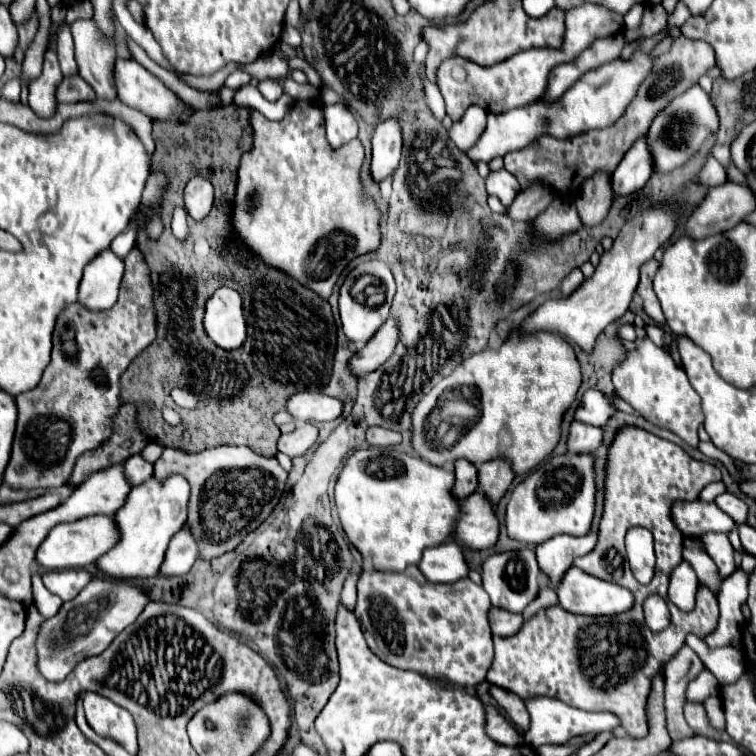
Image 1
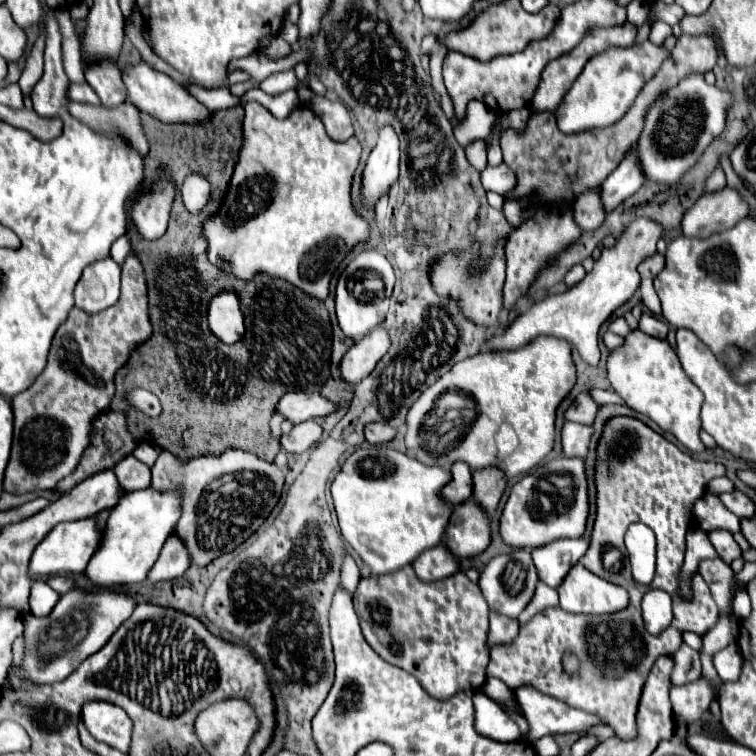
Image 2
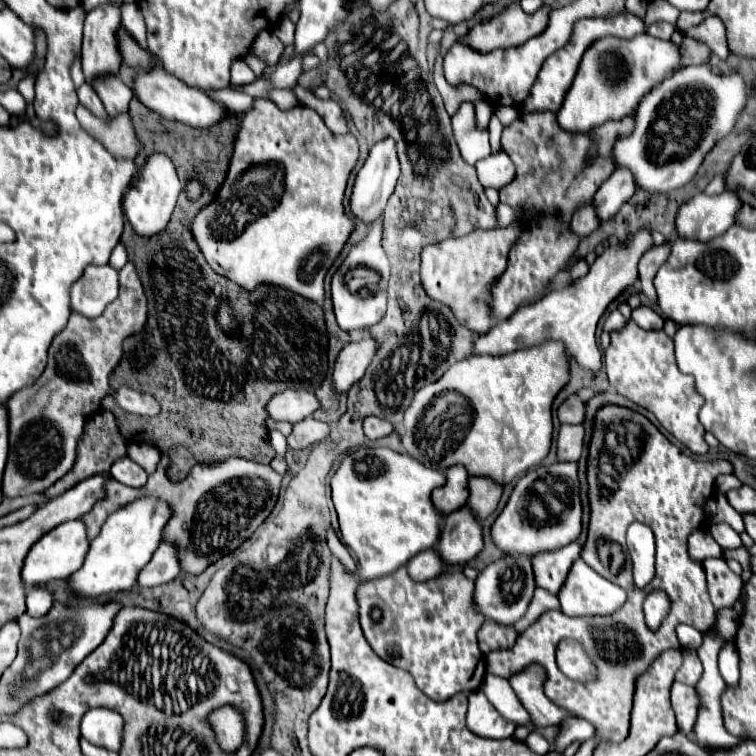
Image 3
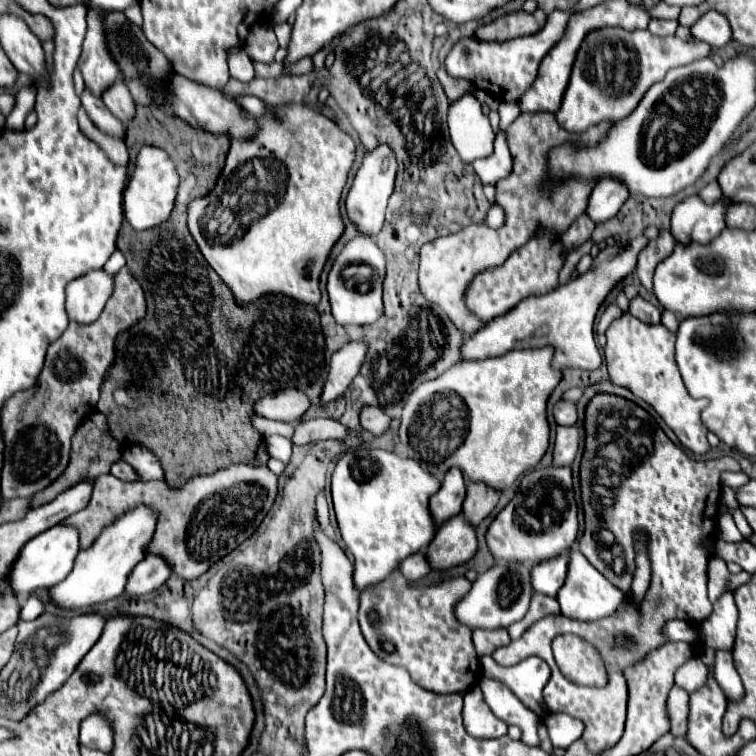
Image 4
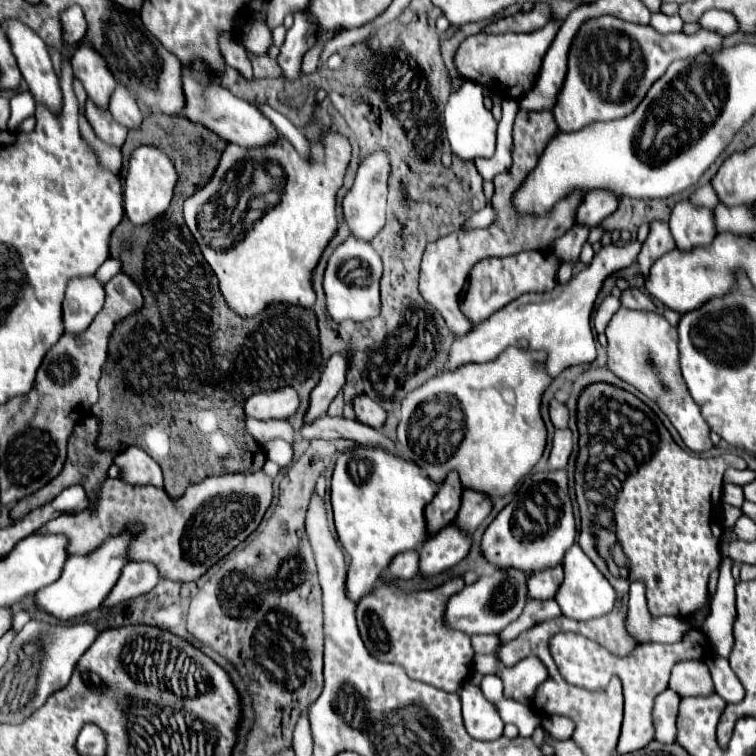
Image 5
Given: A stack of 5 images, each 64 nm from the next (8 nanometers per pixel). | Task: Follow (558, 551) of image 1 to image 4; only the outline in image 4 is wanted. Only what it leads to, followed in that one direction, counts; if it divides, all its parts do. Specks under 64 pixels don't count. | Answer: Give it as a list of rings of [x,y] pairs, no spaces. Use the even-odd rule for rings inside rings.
[[[560,554],[554,556],[552,560],[546,560],[544,564],[536,564],[532,568],[534,592],[556,596],[556,592],[564,584],[566,570],[568,570],[568,554]]]

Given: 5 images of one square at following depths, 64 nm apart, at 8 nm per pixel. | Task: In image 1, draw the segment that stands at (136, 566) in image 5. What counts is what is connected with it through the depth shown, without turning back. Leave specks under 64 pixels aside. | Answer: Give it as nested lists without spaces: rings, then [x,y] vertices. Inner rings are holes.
[[[188,524],[172,538],[170,548],[166,552],[166,560],[160,568],[160,574],[166,576],[182,576],[186,574],[192,564],[198,558],[198,542],[192,536],[192,530],[188,528]]]

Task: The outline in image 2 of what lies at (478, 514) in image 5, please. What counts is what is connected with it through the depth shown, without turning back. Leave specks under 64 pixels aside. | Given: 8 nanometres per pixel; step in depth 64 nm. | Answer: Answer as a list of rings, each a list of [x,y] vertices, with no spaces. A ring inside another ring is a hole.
[[[482,468],[482,470],[474,470],[474,496],[476,502],[486,510],[486,512],[494,512],[508,478],[504,476],[504,472],[500,472],[500,468]]]

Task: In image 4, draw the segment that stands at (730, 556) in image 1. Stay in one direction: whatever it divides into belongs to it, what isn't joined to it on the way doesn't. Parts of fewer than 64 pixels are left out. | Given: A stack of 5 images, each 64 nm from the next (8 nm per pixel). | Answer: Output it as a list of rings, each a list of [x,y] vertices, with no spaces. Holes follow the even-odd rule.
[[[722,514],[722,516],[718,518],[716,530],[718,530],[718,536],[716,536],[716,538],[724,540],[724,542],[742,542],[742,540],[744,540],[744,538],[740,536],[738,528],[734,526],[734,520],[730,518],[730,514]]]

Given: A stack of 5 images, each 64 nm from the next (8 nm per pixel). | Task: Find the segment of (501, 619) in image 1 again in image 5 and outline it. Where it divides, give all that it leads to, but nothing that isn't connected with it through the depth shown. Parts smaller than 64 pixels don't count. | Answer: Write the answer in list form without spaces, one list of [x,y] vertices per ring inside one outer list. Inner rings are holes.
[[[472,636],[472,648],[474,654],[492,654],[500,646],[500,636]]]

